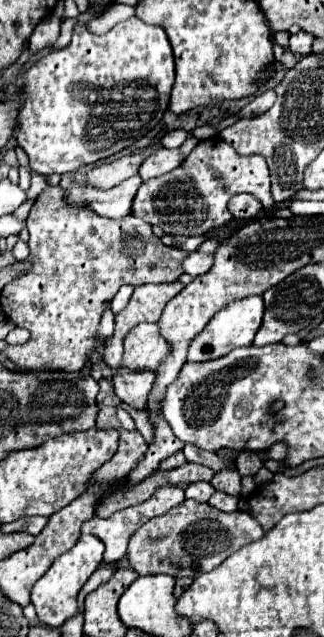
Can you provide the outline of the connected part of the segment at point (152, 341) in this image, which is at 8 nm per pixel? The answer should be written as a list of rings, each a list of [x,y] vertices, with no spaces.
[[[141,323],[125,337],[121,367],[129,371],[155,371],[169,351],[169,343],[159,335],[159,325]]]

